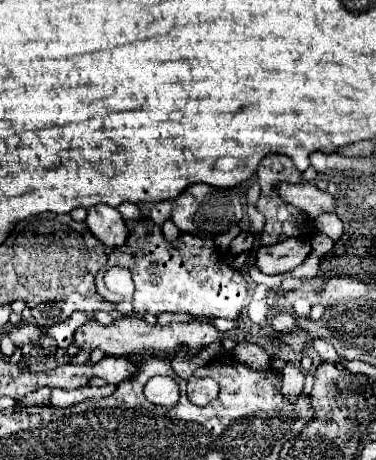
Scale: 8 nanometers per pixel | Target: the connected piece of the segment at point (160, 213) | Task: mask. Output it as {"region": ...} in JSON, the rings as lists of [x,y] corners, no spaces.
{"region":[[[168,200],[166,202],[158,202],[158,204],[154,204],[154,208],[150,212],[150,220],[154,224],[162,226],[162,222],[170,218],[170,214],[172,214],[172,202],[168,202]]]}

